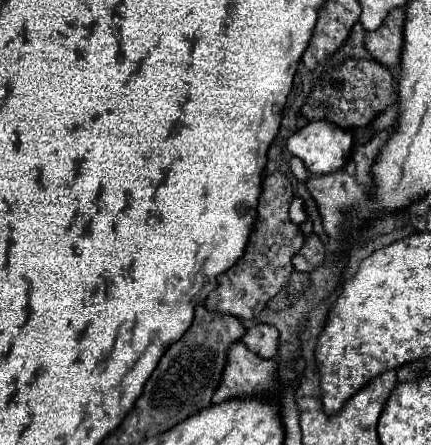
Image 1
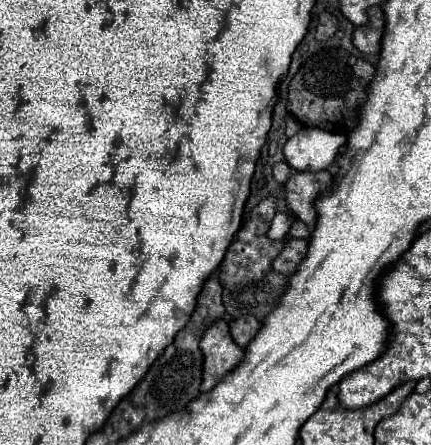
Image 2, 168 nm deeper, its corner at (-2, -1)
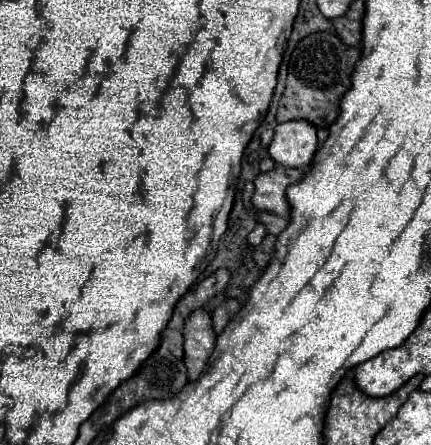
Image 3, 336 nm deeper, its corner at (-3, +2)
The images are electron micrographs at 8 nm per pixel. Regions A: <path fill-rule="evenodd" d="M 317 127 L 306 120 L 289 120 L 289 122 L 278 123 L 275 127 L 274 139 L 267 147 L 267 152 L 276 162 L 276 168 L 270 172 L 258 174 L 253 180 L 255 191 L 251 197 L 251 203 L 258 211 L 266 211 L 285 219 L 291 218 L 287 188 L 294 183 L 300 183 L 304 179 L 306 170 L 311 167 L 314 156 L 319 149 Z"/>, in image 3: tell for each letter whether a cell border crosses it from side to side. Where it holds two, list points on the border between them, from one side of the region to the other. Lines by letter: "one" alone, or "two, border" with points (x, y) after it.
A: two, border (276, 165), (291, 168), (305, 170)

